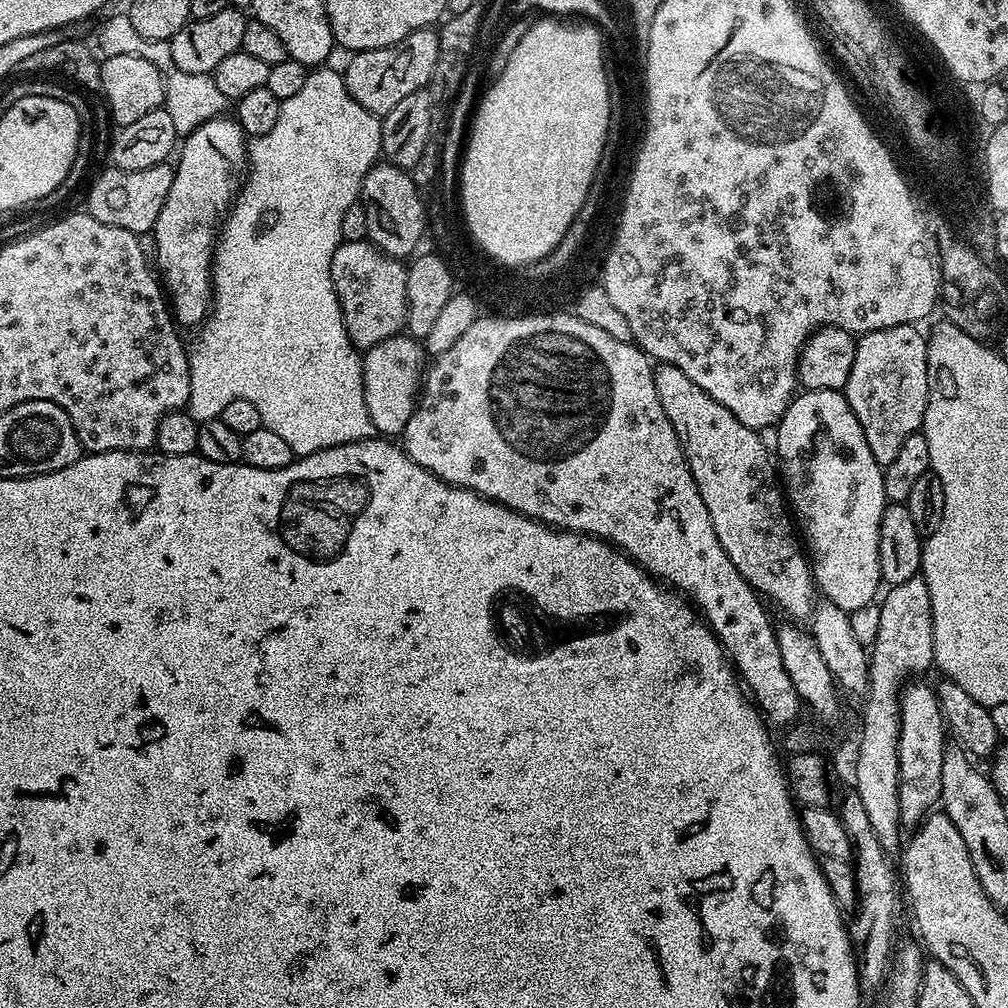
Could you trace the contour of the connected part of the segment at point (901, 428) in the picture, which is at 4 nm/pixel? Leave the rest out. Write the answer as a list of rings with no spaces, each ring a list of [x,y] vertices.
[[[903,324],[902,326],[886,326],[886,330],[874,330],[865,332],[856,341],[854,350],[854,366],[850,366],[850,378],[846,378],[846,386],[842,389],[846,402],[850,402],[850,410],[854,410],[854,418],[862,426],[862,434],[866,434],[866,442],[870,442],[870,454],[874,454],[874,462],[881,466],[894,462],[894,457],[902,447],[902,442],[910,438],[910,434],[921,431],[924,427],[924,415],[926,414],[926,402],[928,401],[928,338],[927,335],[915,324]]]

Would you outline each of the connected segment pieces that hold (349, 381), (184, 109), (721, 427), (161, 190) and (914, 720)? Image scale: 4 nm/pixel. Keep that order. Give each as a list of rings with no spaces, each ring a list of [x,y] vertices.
[[[320,66],[309,71],[302,90],[291,98],[280,102],[278,122],[274,122],[274,130],[270,134],[255,137],[248,145],[248,162],[246,179],[228,213],[222,221],[218,239],[214,245],[210,283],[212,298],[210,311],[202,325],[195,333],[195,348],[188,353],[190,366],[190,398],[186,405],[187,412],[198,422],[215,420],[220,417],[227,404],[235,400],[254,402],[258,414],[262,414],[264,427],[274,430],[291,446],[297,457],[309,456],[318,450],[326,450],[330,446],[342,446],[350,442],[367,440],[374,429],[370,422],[370,414],[366,410],[366,394],[364,393],[364,361],[361,353],[350,342],[350,334],[346,334],[344,315],[338,302],[338,294],[332,289],[330,278],[330,258],[334,258],[334,250],[342,243],[340,231],[342,218],[350,205],[360,199],[360,183],[366,174],[377,163],[380,151],[380,121],[370,110],[358,106],[344,85],[344,77],[329,66]]]
[[[128,15],[112,16],[101,26],[100,48],[99,51],[104,56],[134,54],[146,58],[146,62],[154,62],[158,65],[164,74],[164,103],[162,107],[165,112],[170,114],[170,118],[174,118],[174,130],[181,137],[190,135],[198,125],[205,124],[207,120],[215,120],[225,111],[224,95],[222,90],[218,90],[218,86],[213,82],[211,75],[186,74],[176,68],[172,62],[168,41],[142,38],[142,34],[138,34],[134,30],[134,26],[130,26]]]
[[[657,363],[652,373],[658,402],[662,402],[662,410],[670,418],[674,434],[678,434],[690,474],[694,474],[706,510],[710,510],[710,522],[714,522],[714,534],[718,534],[726,558],[738,566],[738,574],[757,594],[765,601],[773,600],[788,615],[785,617],[796,622],[803,621],[803,616],[811,617],[818,600],[812,566],[786,507],[773,453],[763,446],[759,431],[742,426],[722,402],[714,402],[678,366]]]
[[[168,162],[146,166],[146,170],[122,170],[108,166],[88,192],[86,211],[98,218],[98,222],[106,222],[106,226],[122,226],[122,230],[137,234],[151,233],[158,222],[158,214],[162,214],[162,206],[166,206],[166,194],[170,194],[175,173],[175,167]]]
[[[912,682],[900,693],[900,737],[898,738],[899,816],[903,827],[916,828],[939,804],[942,762],[946,747],[946,725],[936,689],[930,683]]]

